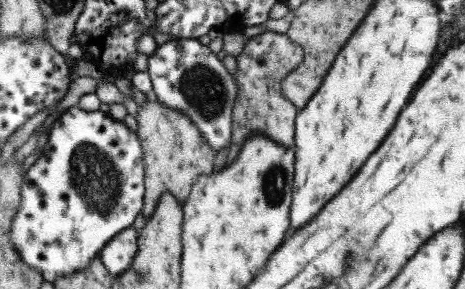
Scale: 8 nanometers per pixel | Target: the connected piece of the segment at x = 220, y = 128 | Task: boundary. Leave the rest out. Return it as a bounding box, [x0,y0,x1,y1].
[147,38,237,152]

